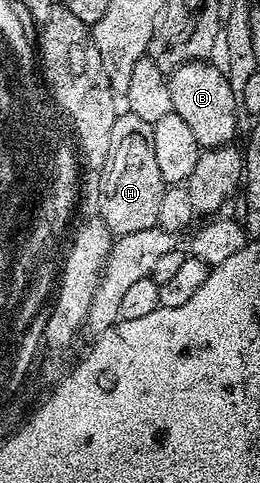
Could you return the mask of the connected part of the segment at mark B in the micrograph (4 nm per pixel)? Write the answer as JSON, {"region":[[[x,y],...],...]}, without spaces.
{"region":[[[209,60],[185,62],[168,75],[173,113],[191,127],[195,140],[207,150],[228,146],[234,141],[239,115],[239,101],[232,95],[226,71],[220,65],[212,66],[211,63]]]}

